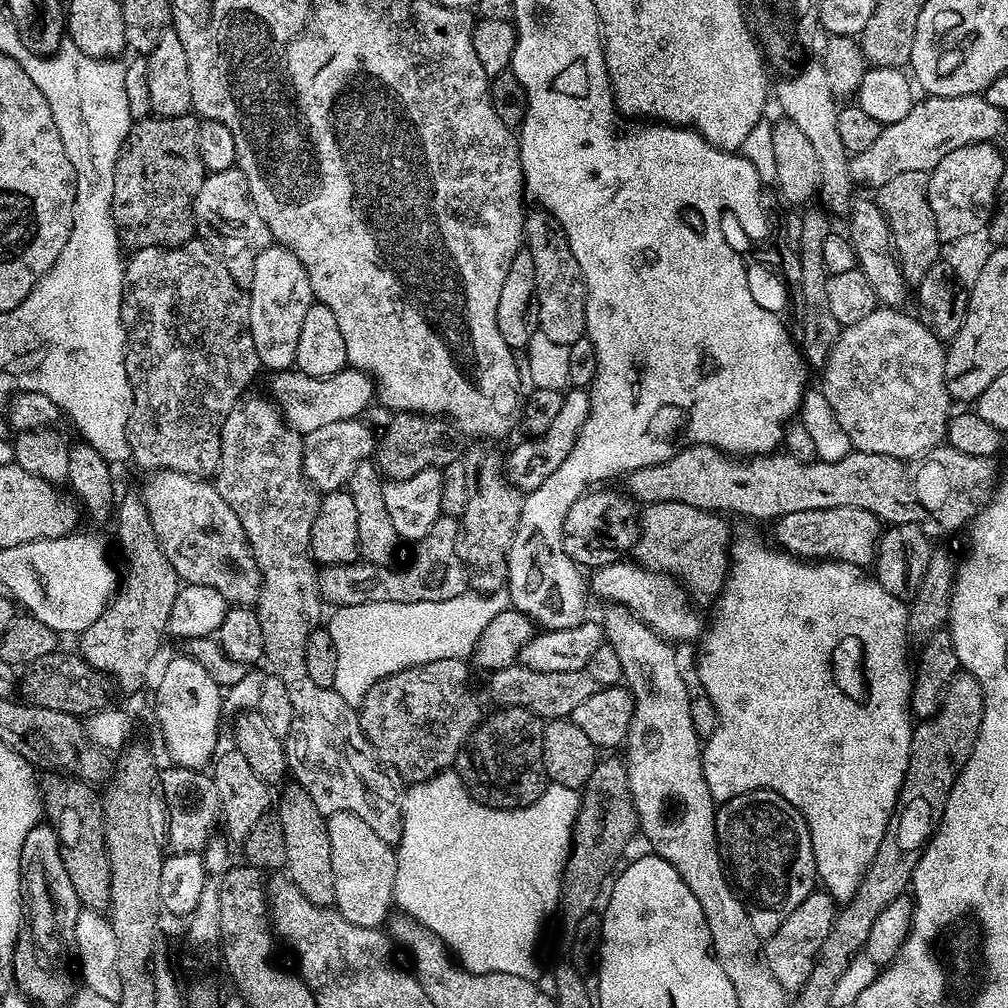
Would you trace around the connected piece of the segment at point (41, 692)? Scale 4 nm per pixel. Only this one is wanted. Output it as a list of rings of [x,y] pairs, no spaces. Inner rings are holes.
[[[57,650],[38,658],[27,669],[28,672],[19,677],[18,692],[29,704],[37,704],[40,708],[49,708],[59,712],[69,712],[72,716],[87,717],[93,712],[107,709],[109,677],[91,668],[83,656],[75,651]]]

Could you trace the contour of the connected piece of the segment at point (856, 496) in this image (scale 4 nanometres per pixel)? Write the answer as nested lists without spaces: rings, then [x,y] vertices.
[[[692,442],[687,446],[689,448],[681,447],[670,459],[663,460],[660,464],[646,466],[645,468],[639,468],[638,470],[627,473],[627,495],[631,497],[633,501],[639,502],[641,505],[657,504],[658,502],[682,502],[683,504],[700,508],[703,512],[715,512],[717,514],[729,514],[728,512],[734,512],[738,516],[750,516],[754,520],[769,520],[769,522],[775,521],[777,518],[785,516],[786,514],[794,514],[798,510],[818,510],[819,508],[854,506],[858,510],[868,510],[870,514],[874,514],[885,525],[913,524],[914,526],[918,526],[918,530],[922,530],[929,538],[937,538],[936,536],[948,536],[951,532],[958,531],[960,527],[963,529],[973,517],[977,516],[980,509],[991,500],[998,483],[995,464],[997,461],[993,459],[993,457],[974,458],[974,454],[962,454],[962,450],[954,450],[947,446],[934,448],[931,452],[915,460],[899,460],[898,458],[887,456],[886,454],[870,454],[869,452],[858,452],[854,450],[846,458],[842,458],[838,462],[826,462],[825,464],[819,462],[814,464],[798,462],[798,458],[787,454],[765,454],[751,458],[741,458],[735,454],[721,452],[720,449],[713,448],[710,444],[701,444],[699,442]]]

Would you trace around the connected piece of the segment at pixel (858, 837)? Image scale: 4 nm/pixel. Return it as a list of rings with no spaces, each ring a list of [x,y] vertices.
[[[744,536],[744,537],[742,537],[742,538],[741,538],[741,540],[740,540],[740,541],[738,541],[738,542],[737,542],[737,544],[736,544],[736,541],[735,541],[735,543],[733,543],[733,544],[732,544],[732,545],[731,545],[731,548],[730,548],[730,575],[729,575],[729,577],[728,577],[728,579],[727,579],[727,580],[725,580],[725,581],[724,581],[724,587],[723,587],[723,588],[721,588],[721,590],[720,590],[720,595],[719,595],[719,597],[718,597],[718,599],[717,599],[717,600],[716,600],[716,601],[715,601],[715,604],[716,604],[716,603],[717,603],[717,604],[716,604],[716,613],[714,613],[714,614],[713,614],[713,616],[712,616],[712,625],[710,625],[710,626],[709,626],[709,628],[708,628],[708,625],[707,625],[707,628],[706,628],[706,631],[705,631],[705,632],[704,632],[704,633],[703,633],[703,636],[702,636],[702,639],[701,639],[701,640],[700,640],[700,641],[699,641],[699,644],[698,644],[698,647],[700,647],[700,653],[698,653],[698,654],[697,654],[697,656],[696,656],[696,676],[697,676],[697,678],[698,678],[698,679],[700,679],[700,684],[701,684],[701,686],[702,686],[702,687],[704,687],[704,688],[701,688],[701,689],[702,689],[702,692],[703,692],[703,695],[706,695],[706,696],[708,696],[708,697],[709,697],[709,698],[710,698],[710,702],[711,702],[711,703],[712,703],[712,705],[713,705],[713,706],[714,706],[714,710],[715,710],[715,711],[716,711],[716,729],[715,729],[715,730],[713,730],[713,732],[712,732],[712,734],[711,734],[711,736],[709,736],[709,737],[707,737],[707,740],[706,740],[706,743],[705,743],[705,744],[704,744],[704,745],[703,745],[703,748],[702,748],[702,770],[703,770],[703,771],[704,771],[704,777],[705,777],[705,778],[706,778],[706,786],[708,786],[708,787],[709,787],[709,788],[710,788],[710,794],[711,794],[711,795],[712,795],[712,798],[713,798],[713,800],[715,800],[715,801],[717,801],[717,802],[723,802],[723,801],[725,801],[725,800],[732,800],[732,799],[733,799],[733,798],[734,798],[734,797],[735,797],[735,796],[741,796],[741,795],[742,795],[742,794],[746,794],[746,793],[747,793],[747,792],[753,792],[753,791],[754,791],[754,790],[758,790],[758,789],[759,789],[759,788],[768,788],[768,789],[770,789],[770,790],[771,790],[771,791],[772,791],[772,792],[773,792],[773,793],[774,793],[774,794],[778,794],[778,795],[779,795],[779,796],[781,796],[781,797],[782,797],[782,798],[786,798],[786,802],[790,802],[790,806],[794,806],[794,807],[795,807],[795,808],[797,808],[797,809],[798,809],[798,810],[799,810],[799,812],[800,812],[800,813],[801,813],[801,814],[802,814],[802,818],[803,818],[803,819],[804,819],[804,821],[805,821],[805,822],[806,822],[806,826],[807,826],[807,827],[808,827],[808,829],[809,829],[809,830],[810,830],[810,842],[811,842],[811,843],[812,843],[812,849],[813,849],[813,850],[814,850],[814,858],[815,858],[815,859],[816,859],[816,875],[817,875],[817,877],[818,877],[818,880],[819,880],[819,883],[820,883],[820,884],[821,884],[821,885],[823,885],[823,887],[824,887],[824,888],[825,888],[825,889],[826,889],[826,890],[827,890],[827,891],[828,891],[828,892],[829,892],[829,893],[830,893],[830,895],[832,895],[832,899],[833,899],[833,900],[835,900],[835,901],[837,901],[837,902],[847,902],[847,901],[849,901],[849,900],[851,900],[851,898],[852,898],[852,896],[853,896],[853,894],[855,894],[855,893],[856,893],[856,891],[857,891],[857,890],[858,890],[858,886],[859,886],[859,885],[860,885],[860,884],[861,884],[861,883],[862,883],[862,881],[863,881],[863,880],[864,880],[864,875],[865,875],[865,874],[866,874],[866,872],[867,872],[867,870],[868,870],[868,867],[869,867],[869,866],[870,866],[870,862],[871,862],[871,861],[872,861],[872,859],[873,859],[873,858],[874,858],[874,854],[878,854],[878,846],[879,846],[879,845],[880,845],[880,843],[881,843],[881,842],[882,842],[882,838],[883,838],[883,837],[884,837],[884,835],[885,835],[885,834],[886,834],[886,830],[887,830],[887,829],[888,829],[888,823],[890,823],[890,821],[892,821],[892,814],[893,814],[893,812],[895,812],[895,810],[896,810],[896,803],[897,803],[897,802],[898,802],[898,798],[899,798],[899,797],[900,797],[900,791],[901,791],[901,790],[902,790],[902,782],[903,782],[903,781],[904,781],[904,775],[905,775],[905,774],[906,774],[906,770],[907,770],[907,769],[908,769],[908,755],[909,755],[909,754],[910,754],[910,746],[911,746],[911,745],[912,745],[912,729],[913,729],[913,727],[914,727],[914,717],[913,717],[913,714],[912,714],[912,681],[913,681],[913,679],[914,679],[914,676],[913,676],[913,673],[912,673],[912,672],[911,672],[911,671],[910,671],[910,664],[909,664],[909,668],[908,668],[908,640],[909,640],[909,641],[910,641],[910,633],[909,633],[909,631],[908,631],[908,610],[907,610],[907,607],[906,607],[906,604],[905,604],[905,601],[902,601],[902,600],[900,600],[900,599],[898,599],[898,597],[897,597],[897,596],[895,596],[895,595],[894,595],[894,594],[890,594],[890,590],[886,590],[886,589],[885,589],[885,588],[883,588],[883,586],[882,586],[882,585],[880,585],[880,584],[879,584],[879,582],[877,582],[877,580],[875,580],[875,579],[874,579],[874,578],[873,578],[873,577],[872,577],[872,576],[871,576],[871,575],[869,575],[869,573],[868,573],[868,572],[867,572],[867,571],[865,571],[865,569],[862,569],[862,568],[859,568],[859,566],[858,566],[858,565],[857,565],[857,564],[847,564],[847,563],[846,563],[846,562],[842,562],[842,561],[841,561],[841,560],[825,560],[825,561],[823,561],[823,562],[809,562],[809,561],[807,561],[807,560],[801,560],[801,559],[800,559],[800,557],[799,557],[799,556],[789,556],[789,555],[788,555],[788,553],[787,553],[787,552],[785,552],[785,551],[783,551],[783,550],[777,550],[777,549],[776,549],[776,548],[775,548],[775,547],[772,547],[772,548],[767,548],[767,546],[766,546],[766,545],[764,545],[764,544],[763,544],[763,542],[762,542],[762,541],[760,541],[760,540],[755,540],[755,538],[754,538],[754,537],[752,537],[752,536]]]

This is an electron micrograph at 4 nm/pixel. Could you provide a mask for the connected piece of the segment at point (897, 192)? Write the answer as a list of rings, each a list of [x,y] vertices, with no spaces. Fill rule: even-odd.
[[[918,170],[898,174],[882,185],[874,196],[888,223],[896,261],[900,264],[904,281],[910,286],[920,284],[922,278],[926,278],[926,270],[941,259],[942,241],[938,234],[938,222],[934,222],[934,210],[930,210],[928,201],[928,177],[929,173]]]

